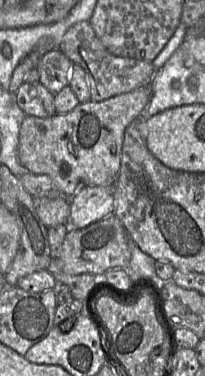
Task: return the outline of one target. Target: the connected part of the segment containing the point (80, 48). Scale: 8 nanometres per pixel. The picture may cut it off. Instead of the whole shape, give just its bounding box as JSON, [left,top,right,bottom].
[58,21,155,102]

